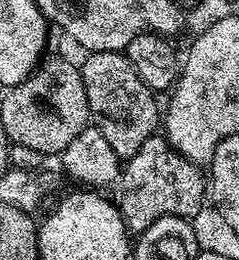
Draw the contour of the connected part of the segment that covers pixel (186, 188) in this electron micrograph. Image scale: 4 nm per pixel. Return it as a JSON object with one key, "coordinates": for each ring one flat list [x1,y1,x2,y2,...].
{"coordinates":[[152,136,149,140,145,140,145,144,137,148,134,156,126,159,117,183,119,214,128,231,135,236,141,235,145,232,145,228,149,228,149,224,153,224,161,216,177,216,191,220,205,205,205,174,199,170,202,169,196,163,189,161,185,155,177,153,165,137]]}

